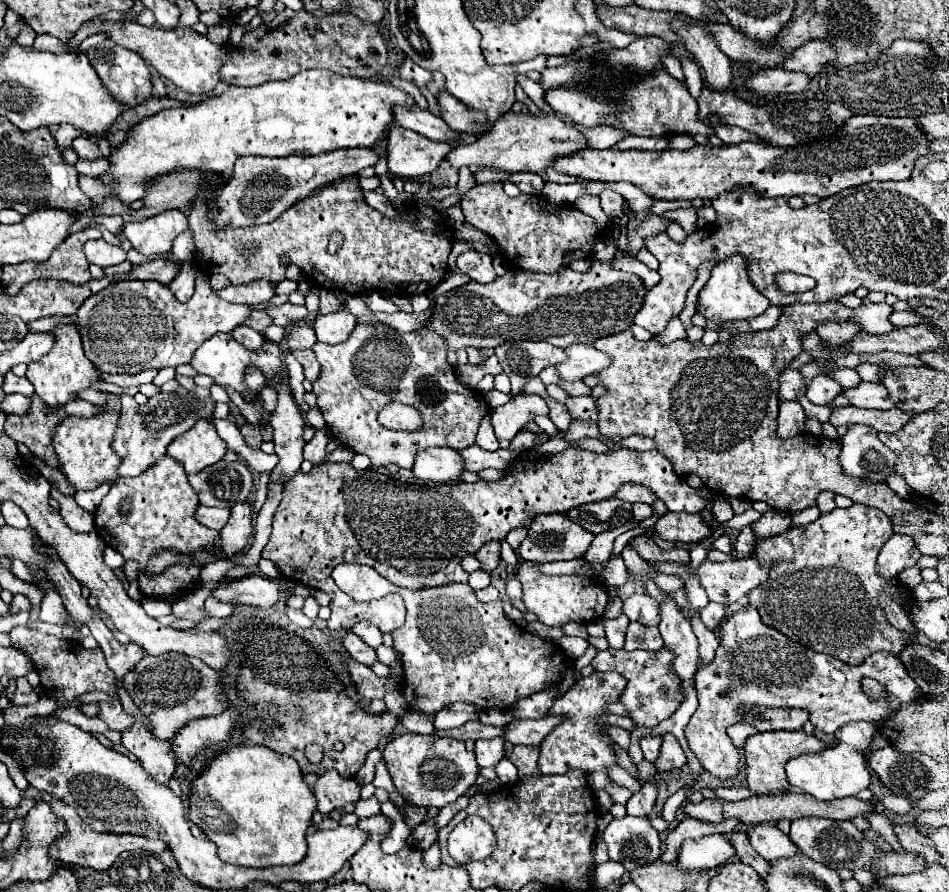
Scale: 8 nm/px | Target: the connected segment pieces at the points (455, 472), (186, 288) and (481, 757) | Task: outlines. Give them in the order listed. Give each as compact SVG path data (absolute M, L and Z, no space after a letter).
M426 447L416 455L416 463L412 467L414 477L424 483L448 483L456 481L464 471L462 457L450 447Z
M188 261L182 265L178 277L168 287L172 289L172 293L176 295L178 301L186 303L194 293L194 281L196 281L196 263Z
M478 739L474 745L474 753L480 767L494 767L504 757L504 739Z

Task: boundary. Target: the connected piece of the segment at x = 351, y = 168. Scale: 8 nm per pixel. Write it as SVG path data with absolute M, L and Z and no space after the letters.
M338 149L314 157L290 155L284 159L242 157L236 161L230 183L224 187L224 191L220 191L220 195L216 195L208 217L212 219L216 231L224 231L226 227L254 227L270 223L290 205L306 199L316 187L356 175L360 169L376 165L376 161L378 155L372 149Z

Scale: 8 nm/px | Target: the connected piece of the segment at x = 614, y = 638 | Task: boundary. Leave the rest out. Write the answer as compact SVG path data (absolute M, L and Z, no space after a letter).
M620 615L616 619L602 619L604 621L604 631L606 631L606 639L610 643L612 649L622 649L624 645L624 633L628 627L628 617Z

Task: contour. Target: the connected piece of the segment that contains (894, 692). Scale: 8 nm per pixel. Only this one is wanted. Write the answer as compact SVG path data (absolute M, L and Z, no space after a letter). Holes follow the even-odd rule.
M752 605L724 621L722 643L716 649L716 657L696 671L694 683L700 705L686 725L686 739L702 767L720 779L730 779L738 773L740 753L726 735L726 727L742 721L736 713L736 705L740 703L762 707L802 707L810 711L810 721L816 729L834 733L850 721L882 723L890 711L896 711L902 703L916 701L922 695L898 655L878 651L858 667L844 665L840 659L810 651L780 631L764 625ZM862 677L872 677L884 685L888 697L870 701L860 689Z

